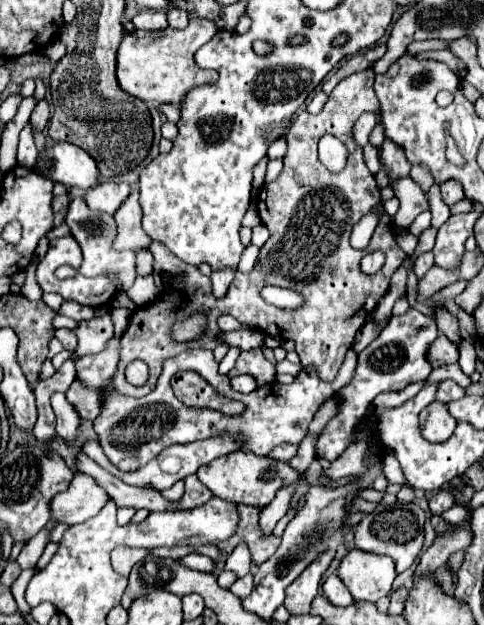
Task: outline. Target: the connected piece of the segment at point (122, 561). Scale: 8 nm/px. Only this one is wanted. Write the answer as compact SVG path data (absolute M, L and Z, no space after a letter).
M118 546L111 552L111 564L114 570L128 577L131 568L135 566L135 562L139 562L139 560L143 560L145 556L149 556L151 554L151 550L149 549L139 549L138 551L126 551L126 546Z

